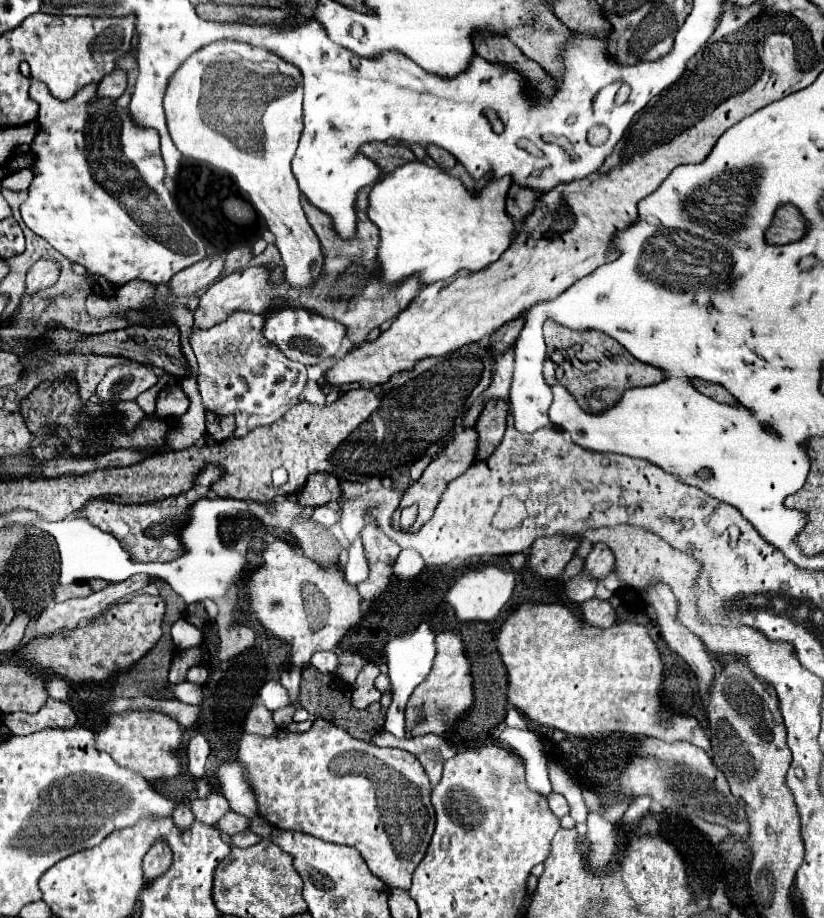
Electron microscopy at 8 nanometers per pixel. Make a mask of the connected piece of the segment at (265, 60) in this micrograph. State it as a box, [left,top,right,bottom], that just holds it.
[165,40,323,290]

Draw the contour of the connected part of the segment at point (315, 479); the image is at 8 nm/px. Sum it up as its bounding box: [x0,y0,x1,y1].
[291,472,341,508]

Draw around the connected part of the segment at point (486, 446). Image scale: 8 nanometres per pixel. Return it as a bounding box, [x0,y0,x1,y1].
[475,400,509,464]

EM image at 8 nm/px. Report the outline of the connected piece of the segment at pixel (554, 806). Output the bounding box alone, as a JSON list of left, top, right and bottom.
[547,792,569,818]

